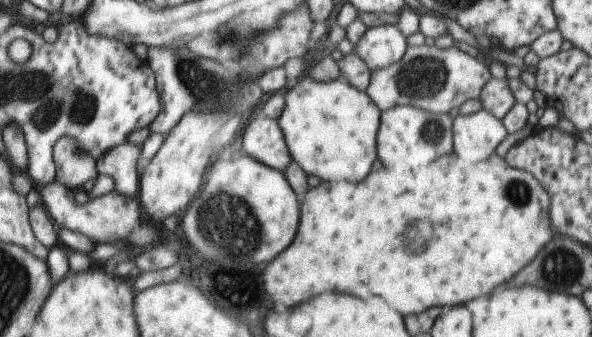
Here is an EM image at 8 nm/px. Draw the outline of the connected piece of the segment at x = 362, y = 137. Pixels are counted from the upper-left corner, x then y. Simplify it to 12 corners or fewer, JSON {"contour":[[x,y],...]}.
{"contour":[[308,76],[277,119],[291,161],[364,180],[378,106],[341,76]]}

